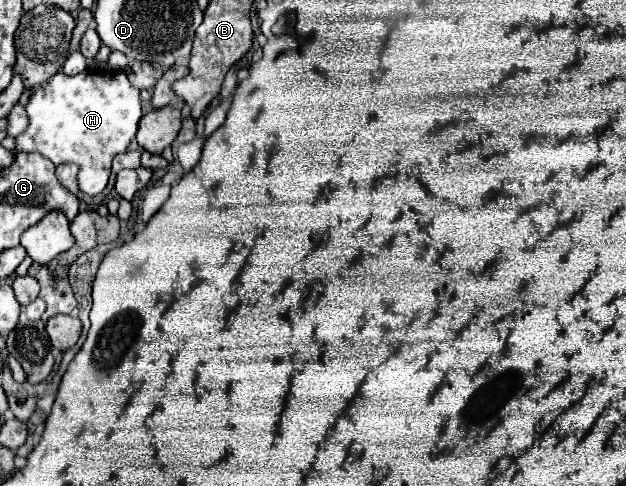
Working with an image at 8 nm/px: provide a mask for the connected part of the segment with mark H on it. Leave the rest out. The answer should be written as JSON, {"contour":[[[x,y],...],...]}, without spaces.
{"contour":[[[98,69],[98,71],[82,71],[72,77],[66,73],[56,73],[48,83],[34,89],[30,103],[26,105],[26,113],[30,125],[20,137],[16,137],[16,149],[28,153],[40,153],[48,157],[54,165],[60,163],[80,165],[80,173],[78,173],[80,189],[88,195],[98,195],[108,183],[112,159],[118,153],[124,153],[136,135],[138,121],[142,117],[140,91],[128,83],[124,71]]]}

